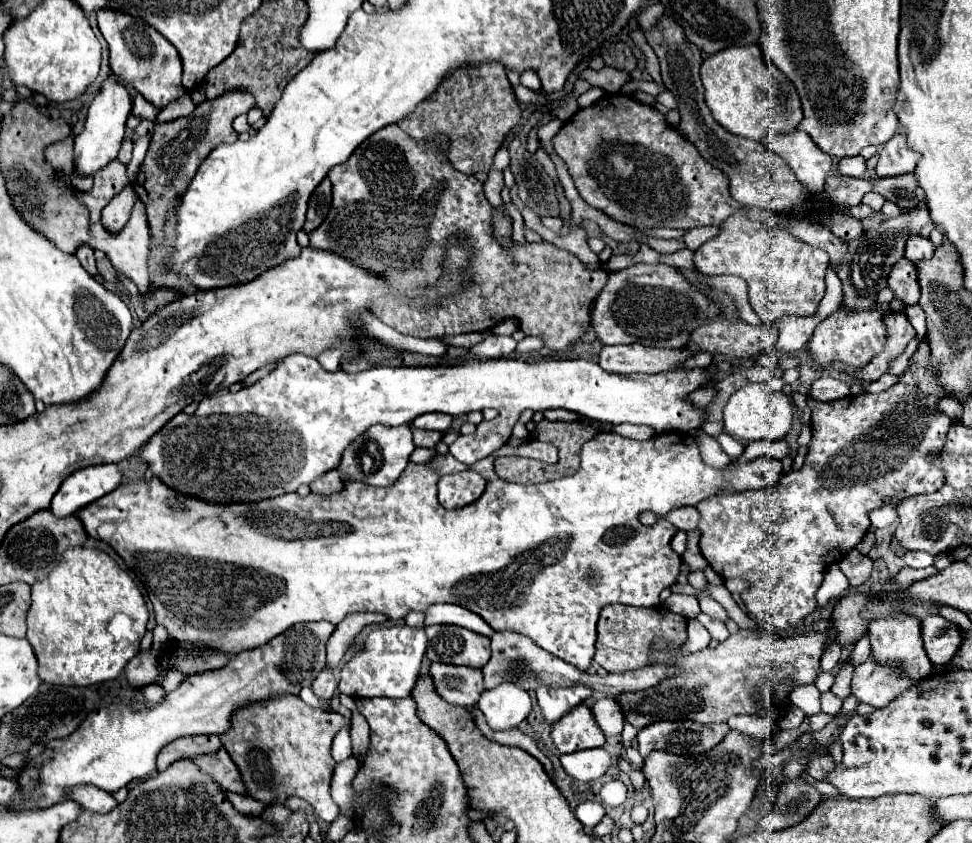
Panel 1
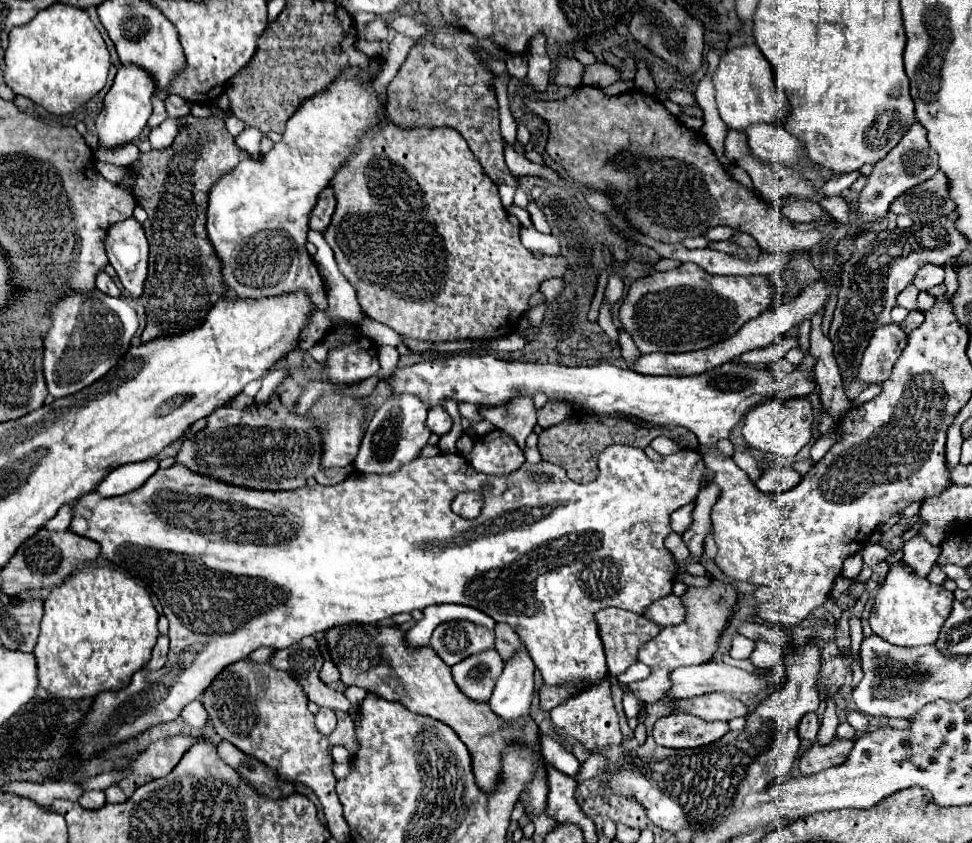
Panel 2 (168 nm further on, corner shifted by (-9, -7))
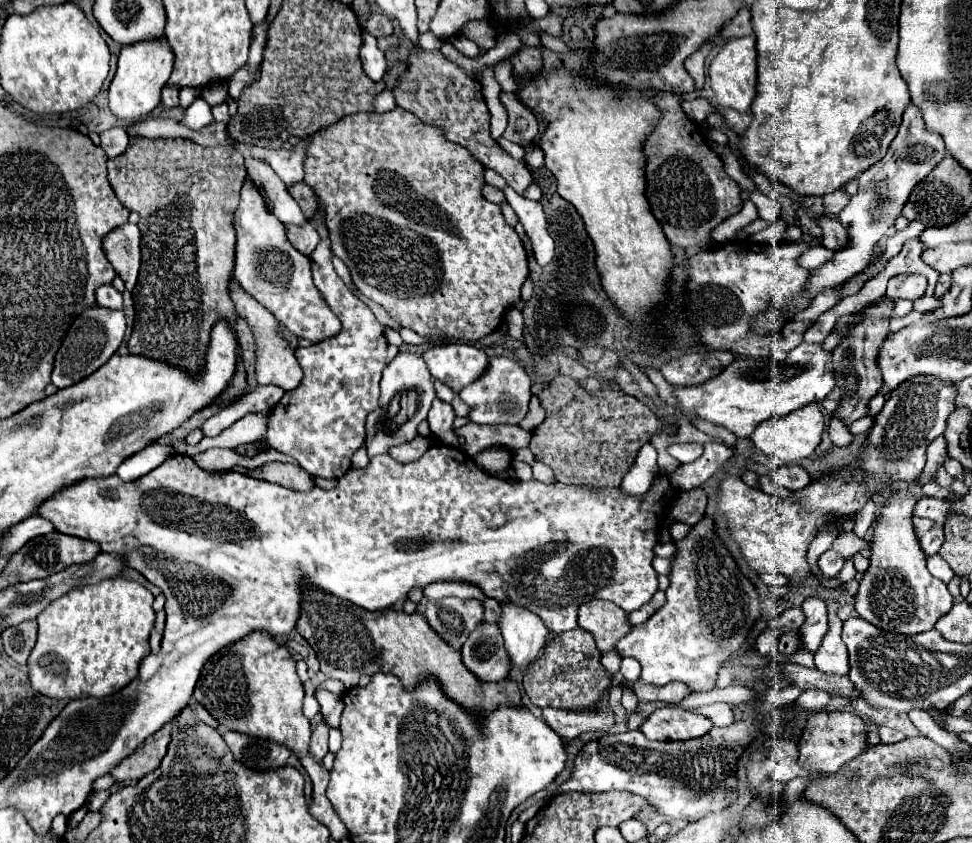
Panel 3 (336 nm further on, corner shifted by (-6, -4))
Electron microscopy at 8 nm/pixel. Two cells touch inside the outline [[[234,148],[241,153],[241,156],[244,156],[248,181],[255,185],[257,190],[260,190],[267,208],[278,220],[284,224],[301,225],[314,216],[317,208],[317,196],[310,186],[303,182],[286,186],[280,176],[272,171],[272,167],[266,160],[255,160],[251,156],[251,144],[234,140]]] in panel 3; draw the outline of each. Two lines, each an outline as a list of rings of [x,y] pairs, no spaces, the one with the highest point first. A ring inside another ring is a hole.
[[[234,140],[234,148],[241,153],[241,156],[244,156],[248,181],[255,185],[257,190],[260,190],[260,194],[265,199],[265,204],[271,213],[284,224],[301,225],[301,223],[305,223],[307,221],[306,216],[302,214],[298,203],[290,196],[286,184],[275,171],[272,171],[269,163],[266,160],[255,160],[251,156],[251,144]]]
[[[303,182],[290,184],[287,186],[287,190],[290,196],[298,203],[306,219],[311,219],[317,208],[317,196],[315,195],[315,191]]]

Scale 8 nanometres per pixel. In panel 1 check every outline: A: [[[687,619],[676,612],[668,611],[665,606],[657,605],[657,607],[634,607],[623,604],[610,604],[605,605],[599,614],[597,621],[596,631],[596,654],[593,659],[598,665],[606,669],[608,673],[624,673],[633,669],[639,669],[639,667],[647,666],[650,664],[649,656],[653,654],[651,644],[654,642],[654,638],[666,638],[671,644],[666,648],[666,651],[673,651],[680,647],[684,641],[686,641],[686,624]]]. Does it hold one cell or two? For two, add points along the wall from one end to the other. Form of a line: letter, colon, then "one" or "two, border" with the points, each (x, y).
A: one

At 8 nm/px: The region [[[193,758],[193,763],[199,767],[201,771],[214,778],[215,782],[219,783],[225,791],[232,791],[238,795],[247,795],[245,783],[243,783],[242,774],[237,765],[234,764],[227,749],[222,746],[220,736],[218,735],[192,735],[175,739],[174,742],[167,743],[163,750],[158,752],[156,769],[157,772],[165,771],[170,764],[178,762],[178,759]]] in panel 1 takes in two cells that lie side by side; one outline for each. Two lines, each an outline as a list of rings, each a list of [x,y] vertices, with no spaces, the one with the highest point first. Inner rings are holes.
[[[192,735],[175,739],[167,743],[163,750],[158,752],[157,772],[165,771],[170,764],[178,762],[178,759],[197,758],[203,754],[213,754],[222,746],[218,735]]]
[[[224,746],[213,754],[203,754],[193,758],[193,763],[196,763],[201,771],[210,774],[211,778],[214,778],[225,791],[247,795],[242,774]]]

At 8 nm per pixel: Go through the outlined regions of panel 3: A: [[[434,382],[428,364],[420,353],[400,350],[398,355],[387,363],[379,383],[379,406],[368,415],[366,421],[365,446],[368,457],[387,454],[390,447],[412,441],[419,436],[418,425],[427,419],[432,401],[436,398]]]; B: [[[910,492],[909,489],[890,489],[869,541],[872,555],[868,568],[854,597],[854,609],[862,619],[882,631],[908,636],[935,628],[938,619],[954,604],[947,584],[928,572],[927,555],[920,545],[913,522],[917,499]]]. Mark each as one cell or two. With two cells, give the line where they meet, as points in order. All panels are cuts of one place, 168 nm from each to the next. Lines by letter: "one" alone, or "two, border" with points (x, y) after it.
A: one
B: one

